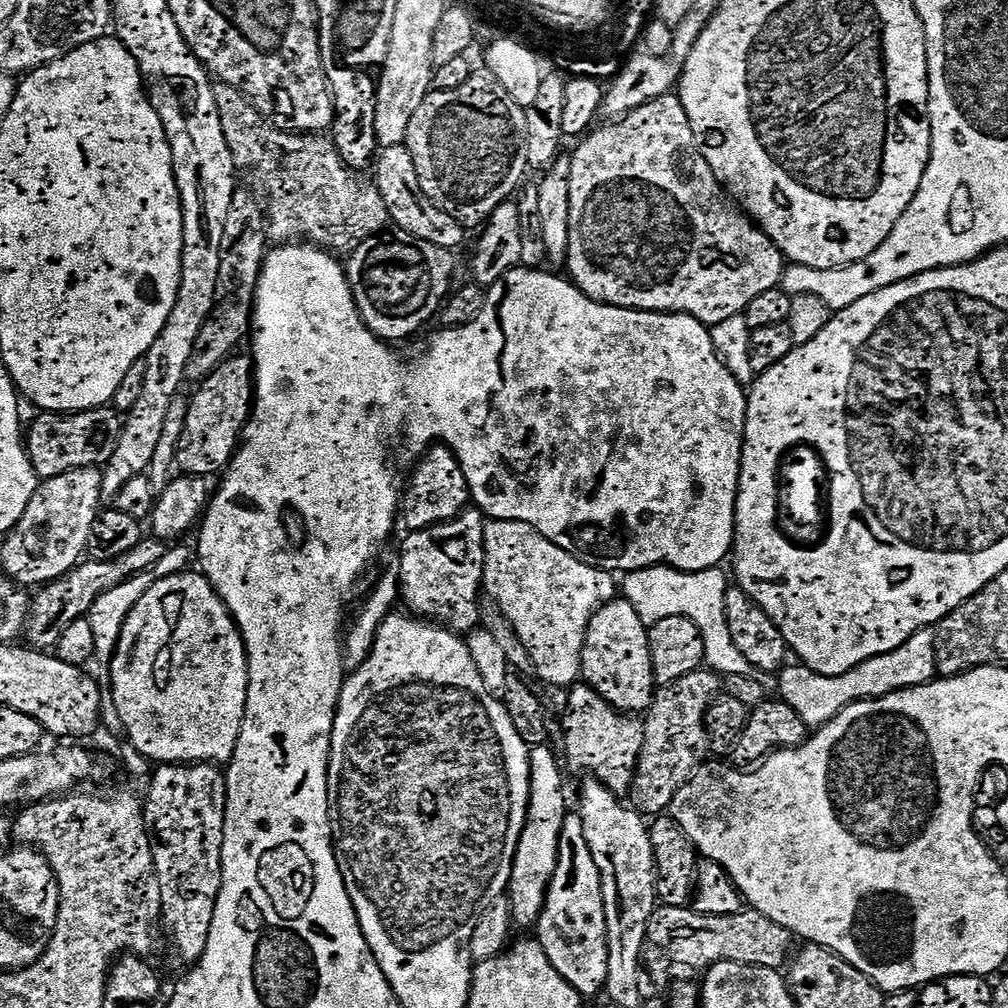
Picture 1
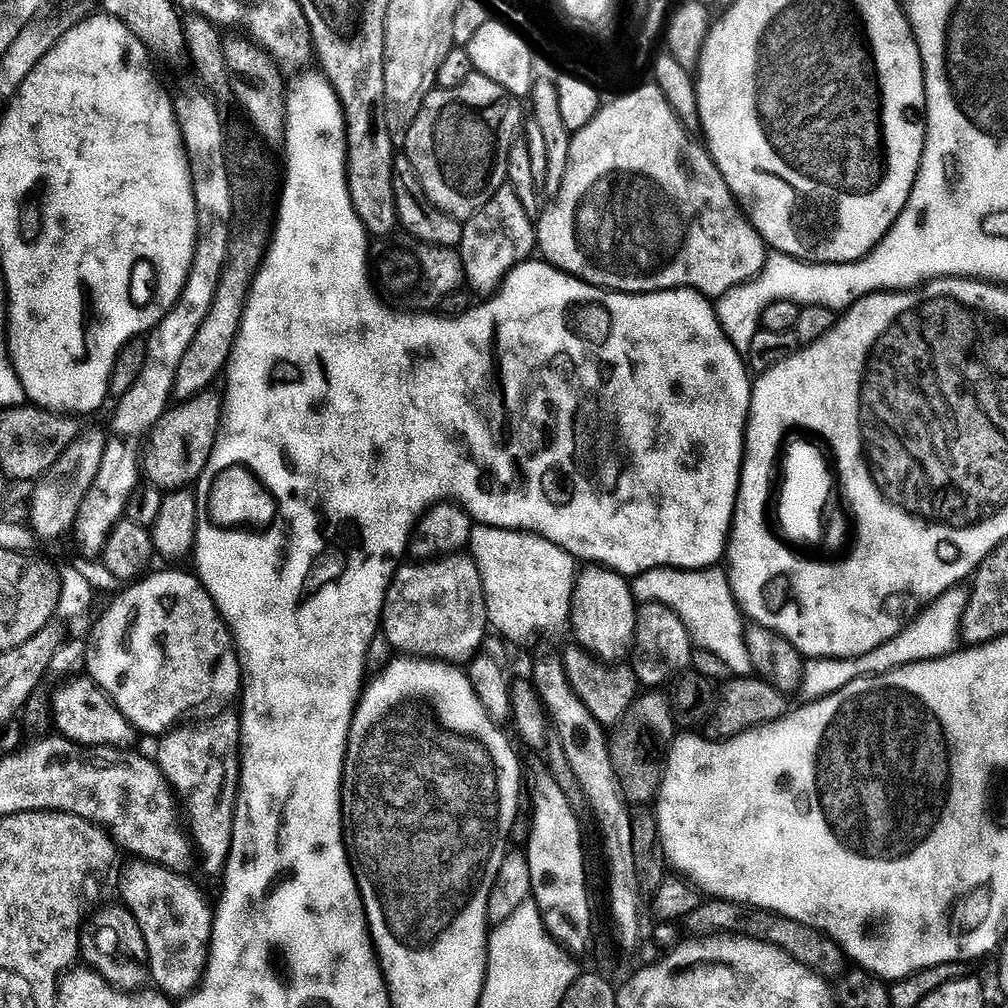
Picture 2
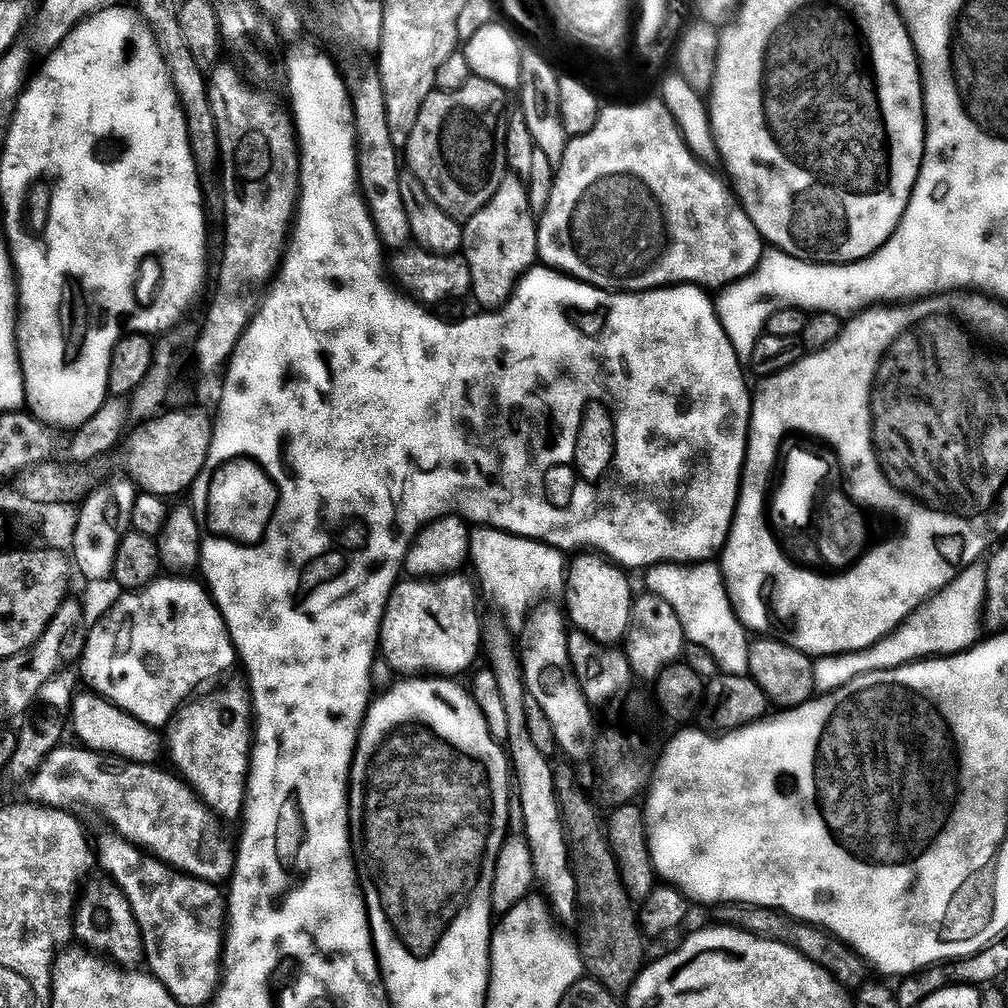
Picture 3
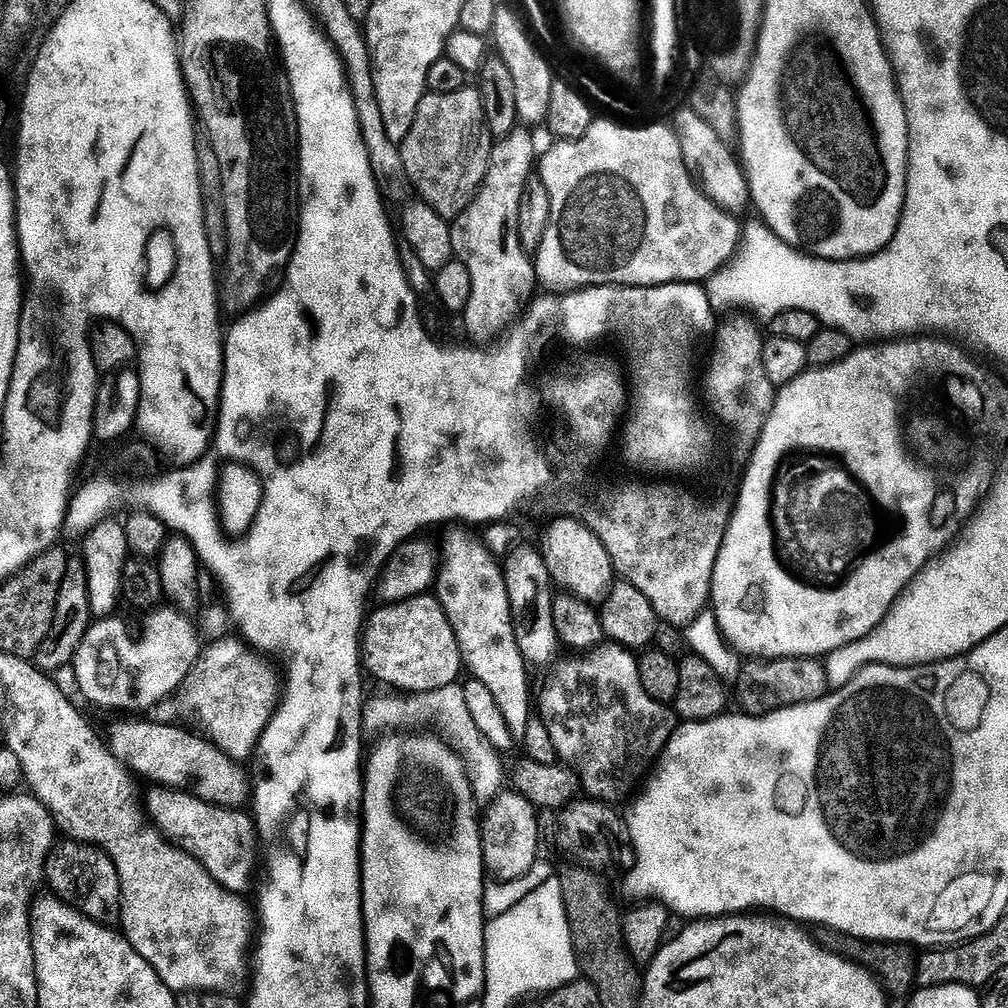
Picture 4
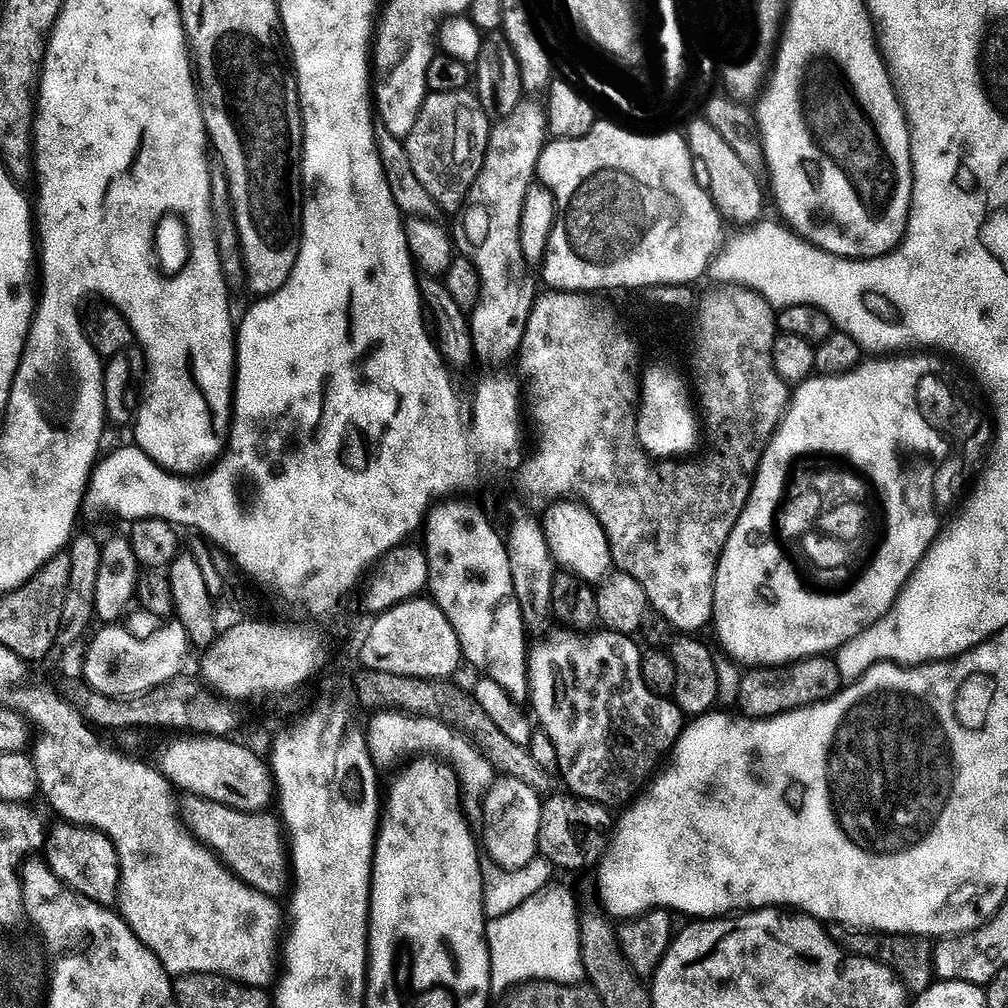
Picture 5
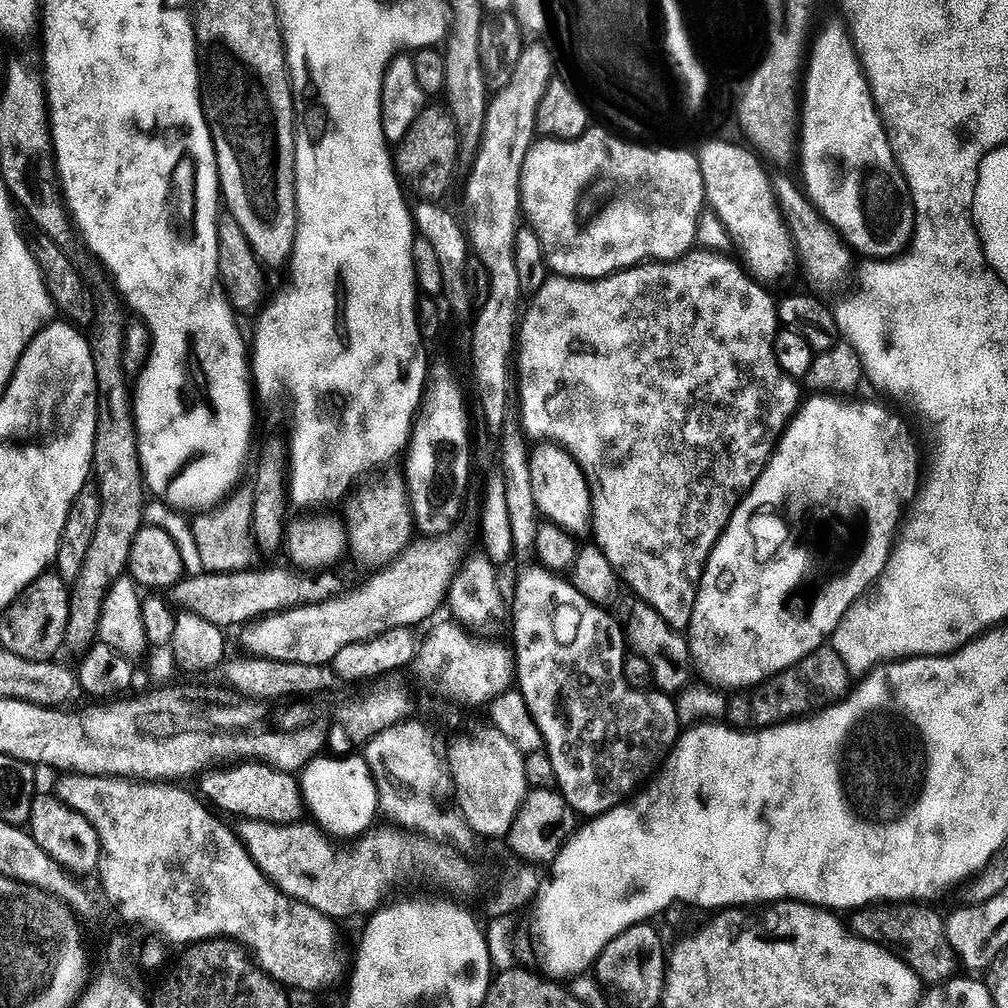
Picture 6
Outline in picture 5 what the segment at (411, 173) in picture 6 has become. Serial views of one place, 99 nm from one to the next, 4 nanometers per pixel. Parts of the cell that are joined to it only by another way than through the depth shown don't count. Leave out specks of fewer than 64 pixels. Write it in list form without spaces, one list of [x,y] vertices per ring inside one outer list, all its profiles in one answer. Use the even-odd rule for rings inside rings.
[[[471,91],[430,94],[424,99],[414,130],[410,130],[408,139],[403,141],[414,176],[441,213],[459,213],[468,203],[472,185],[476,183],[476,173],[484,163],[485,145],[472,144],[475,140],[485,139],[484,123],[484,110]]]

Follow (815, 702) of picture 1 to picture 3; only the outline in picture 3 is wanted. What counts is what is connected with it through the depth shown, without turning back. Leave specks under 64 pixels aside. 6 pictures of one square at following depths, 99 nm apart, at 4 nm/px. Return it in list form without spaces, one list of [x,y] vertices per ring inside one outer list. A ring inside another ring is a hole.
[[[980,566],[965,567],[952,583],[920,605],[896,631],[891,632],[885,640],[879,640],[874,647],[842,656],[823,657],[816,664],[817,689],[827,694],[848,684],[855,676],[867,672],[901,668],[904,664],[919,662],[925,658],[954,656],[957,652],[967,652],[981,639],[980,615],[985,615],[987,595],[985,569]]]

